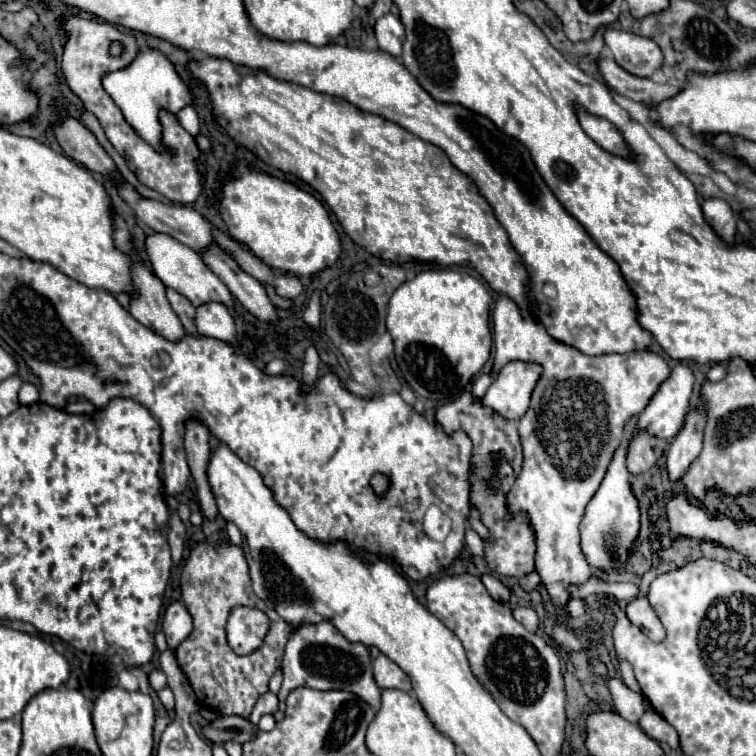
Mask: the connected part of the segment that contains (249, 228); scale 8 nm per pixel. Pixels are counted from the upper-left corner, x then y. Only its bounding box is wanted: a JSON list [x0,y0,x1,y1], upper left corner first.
[219,165,341,277]

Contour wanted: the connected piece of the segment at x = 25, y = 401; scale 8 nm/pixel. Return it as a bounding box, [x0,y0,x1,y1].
[18,382,39,405]

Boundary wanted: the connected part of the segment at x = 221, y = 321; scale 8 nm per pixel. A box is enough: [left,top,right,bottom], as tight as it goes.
[195,303,237,345]

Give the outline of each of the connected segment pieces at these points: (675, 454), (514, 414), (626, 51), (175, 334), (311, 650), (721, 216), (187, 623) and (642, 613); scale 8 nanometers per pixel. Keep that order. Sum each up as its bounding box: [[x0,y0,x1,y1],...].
[[667,407,705,483],[481,363,541,421],[605,29,663,77],[131,255,185,341],[277,621,381,709],[701,199,735,245],[163,603,193,651],[625,597,665,643]]

